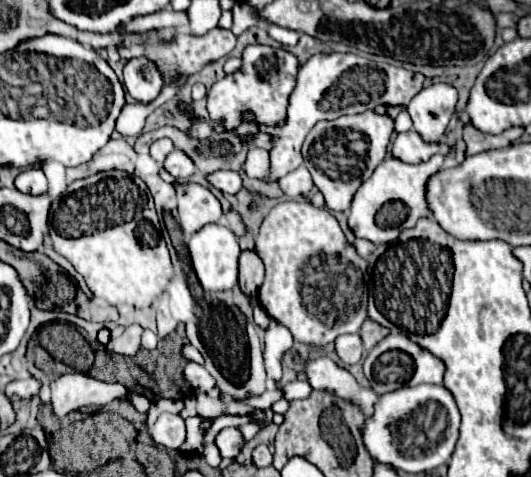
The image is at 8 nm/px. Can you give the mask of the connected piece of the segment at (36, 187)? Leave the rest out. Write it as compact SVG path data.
M24 170L16 176L16 190L32 196L46 194L46 176L42 170Z

